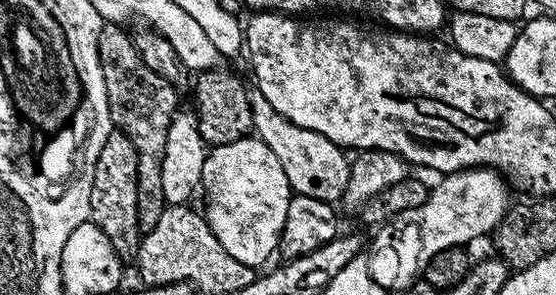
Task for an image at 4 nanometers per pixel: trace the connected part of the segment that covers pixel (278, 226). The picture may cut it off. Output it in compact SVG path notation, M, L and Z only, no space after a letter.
M246 136L231 144L212 147L205 155L201 186L203 194L205 190L205 220L215 240L219 240L219 244L223 244L223 248L227 248L227 252L231 252L231 256L239 260L239 264L261 268L272 254L278 253L277 245L283 232L283 220L287 220L287 204L291 197L291 189L283 172L283 164L275 160L275 152L271 152L267 144L263 144L256 136Z

